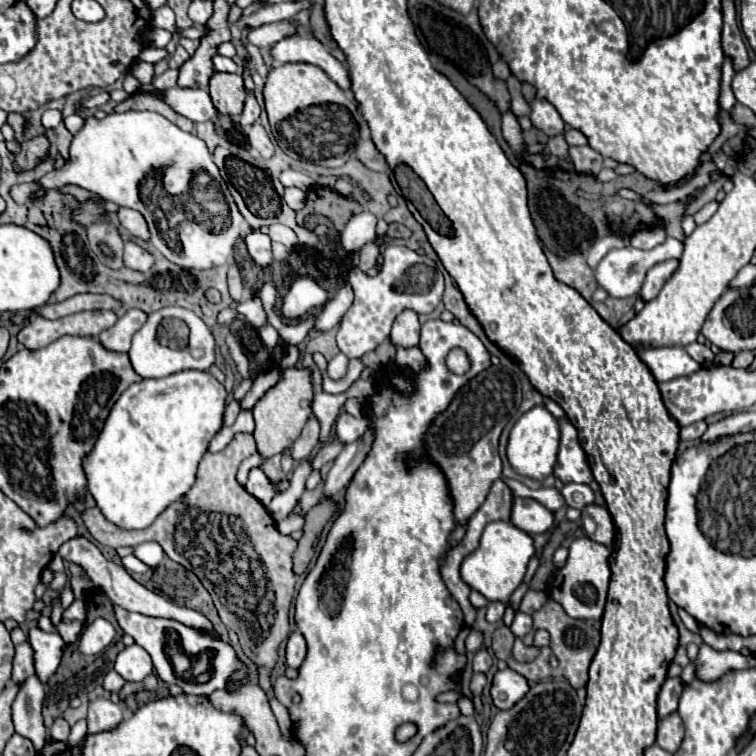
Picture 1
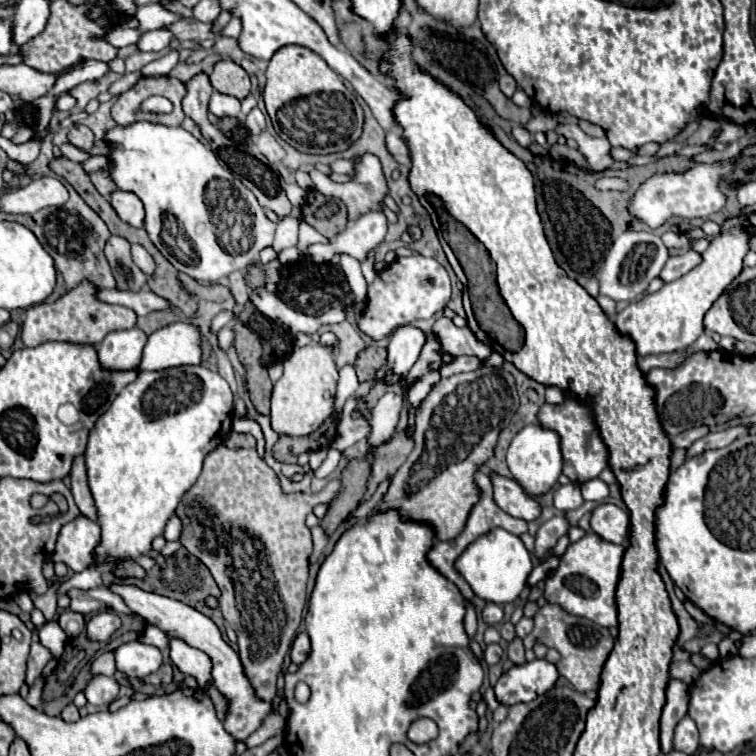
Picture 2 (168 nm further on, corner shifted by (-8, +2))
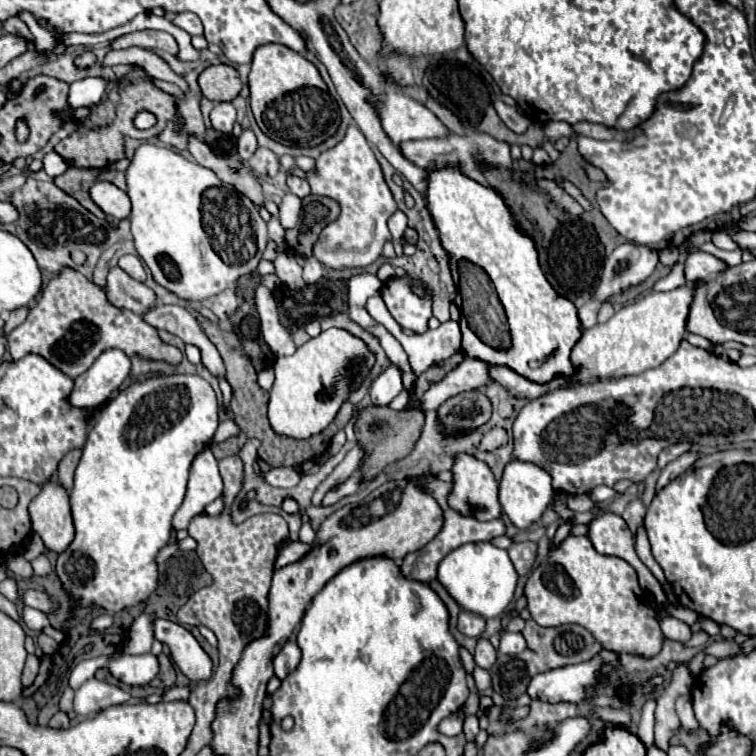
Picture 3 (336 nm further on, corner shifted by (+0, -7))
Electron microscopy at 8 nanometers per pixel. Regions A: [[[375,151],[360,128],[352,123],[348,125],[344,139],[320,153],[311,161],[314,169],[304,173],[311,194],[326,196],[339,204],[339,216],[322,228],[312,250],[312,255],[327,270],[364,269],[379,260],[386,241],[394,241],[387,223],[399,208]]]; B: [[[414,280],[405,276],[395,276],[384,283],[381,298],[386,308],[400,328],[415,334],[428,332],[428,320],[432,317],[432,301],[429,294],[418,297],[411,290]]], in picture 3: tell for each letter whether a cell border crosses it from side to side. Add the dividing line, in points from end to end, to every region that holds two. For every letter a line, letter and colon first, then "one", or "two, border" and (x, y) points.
A: one
B: one

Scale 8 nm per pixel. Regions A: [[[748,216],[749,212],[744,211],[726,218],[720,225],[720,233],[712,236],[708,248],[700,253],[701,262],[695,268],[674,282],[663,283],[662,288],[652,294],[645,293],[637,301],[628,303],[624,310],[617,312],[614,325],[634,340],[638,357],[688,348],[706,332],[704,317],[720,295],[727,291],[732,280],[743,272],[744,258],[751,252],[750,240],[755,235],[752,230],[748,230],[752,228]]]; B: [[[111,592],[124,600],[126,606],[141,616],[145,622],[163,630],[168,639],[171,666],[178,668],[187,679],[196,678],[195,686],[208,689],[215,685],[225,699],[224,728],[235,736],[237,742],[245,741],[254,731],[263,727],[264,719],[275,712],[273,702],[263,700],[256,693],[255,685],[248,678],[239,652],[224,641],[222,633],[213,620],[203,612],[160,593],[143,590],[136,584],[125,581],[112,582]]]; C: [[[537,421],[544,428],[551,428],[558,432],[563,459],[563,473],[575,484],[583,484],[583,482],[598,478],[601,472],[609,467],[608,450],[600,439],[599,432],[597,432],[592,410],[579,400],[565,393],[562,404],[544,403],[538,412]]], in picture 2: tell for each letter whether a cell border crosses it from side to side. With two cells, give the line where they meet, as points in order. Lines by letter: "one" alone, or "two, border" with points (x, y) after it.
A: one
B: two, border (165, 633), (170, 632), (178, 635), (194, 647), (205, 651), (211, 657), (213, 684)
C: one

